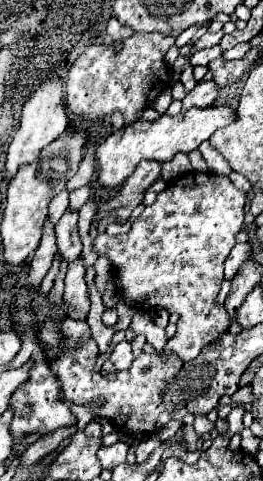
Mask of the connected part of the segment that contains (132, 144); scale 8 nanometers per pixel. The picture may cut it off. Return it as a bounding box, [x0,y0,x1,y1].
[96,106,238,188]

